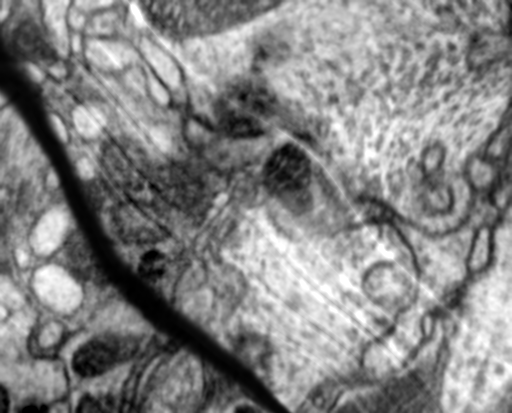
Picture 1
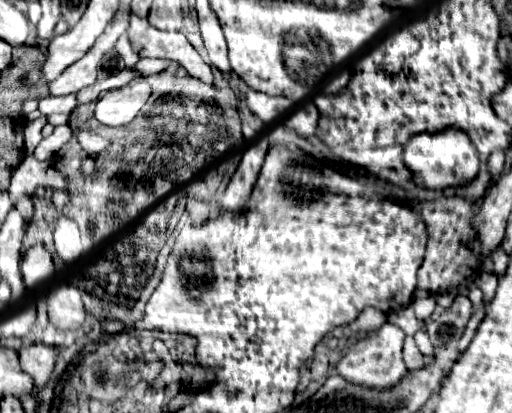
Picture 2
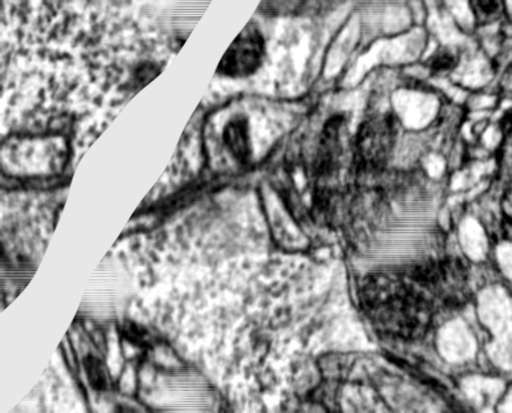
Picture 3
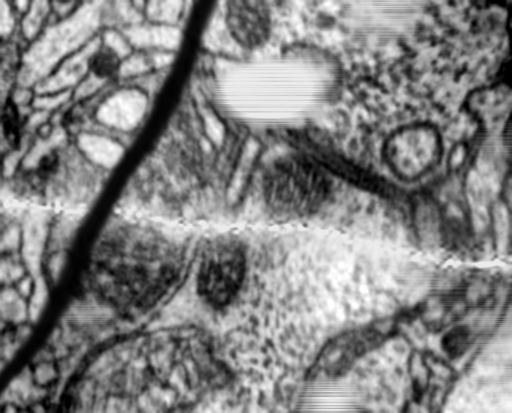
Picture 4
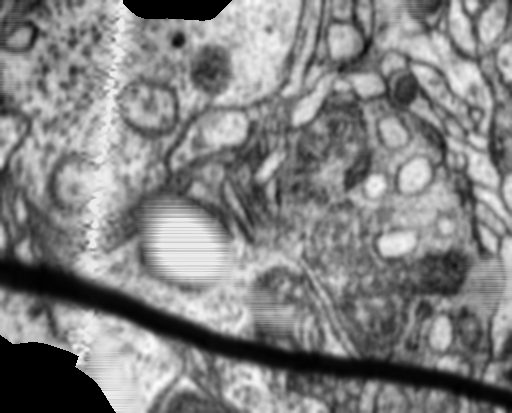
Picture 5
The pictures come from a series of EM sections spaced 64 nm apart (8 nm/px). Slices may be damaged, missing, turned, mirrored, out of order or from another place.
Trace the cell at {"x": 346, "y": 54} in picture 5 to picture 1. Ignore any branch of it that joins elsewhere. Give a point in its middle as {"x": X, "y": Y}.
{"x": 101, "y": 25}

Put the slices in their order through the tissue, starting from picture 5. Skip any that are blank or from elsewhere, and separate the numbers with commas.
5, 4, 2, 3, 1

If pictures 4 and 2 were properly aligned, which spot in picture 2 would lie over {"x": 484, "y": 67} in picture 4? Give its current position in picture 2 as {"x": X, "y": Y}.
{"x": 483, "y": 65}

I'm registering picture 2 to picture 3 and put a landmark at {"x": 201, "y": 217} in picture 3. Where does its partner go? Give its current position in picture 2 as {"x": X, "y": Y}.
{"x": 318, "y": 189}

